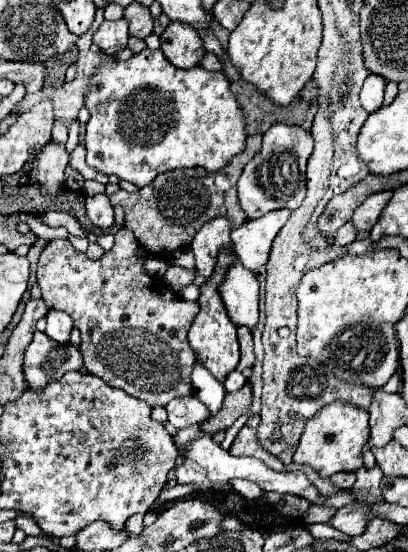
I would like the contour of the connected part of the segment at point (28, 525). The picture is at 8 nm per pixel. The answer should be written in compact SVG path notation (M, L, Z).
M18 515L18 525L24 533L32 533L32 535L42 535L42 529L36 525L36 521L32 521L32 517L28 515Z

